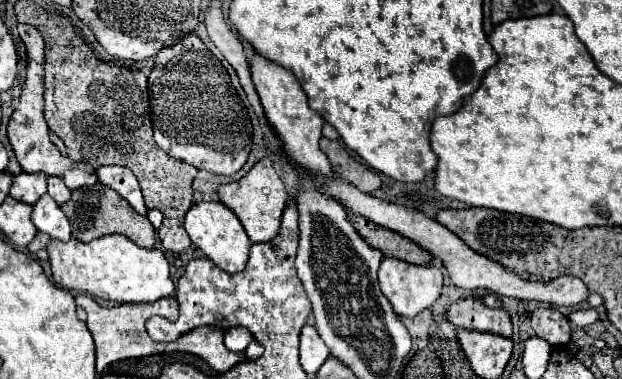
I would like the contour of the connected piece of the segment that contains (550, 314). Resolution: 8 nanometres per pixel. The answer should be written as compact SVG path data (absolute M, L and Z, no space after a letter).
M533 308L531 310L531 327L535 334L547 340L551 346L567 344L571 340L571 328L565 314L553 308Z

